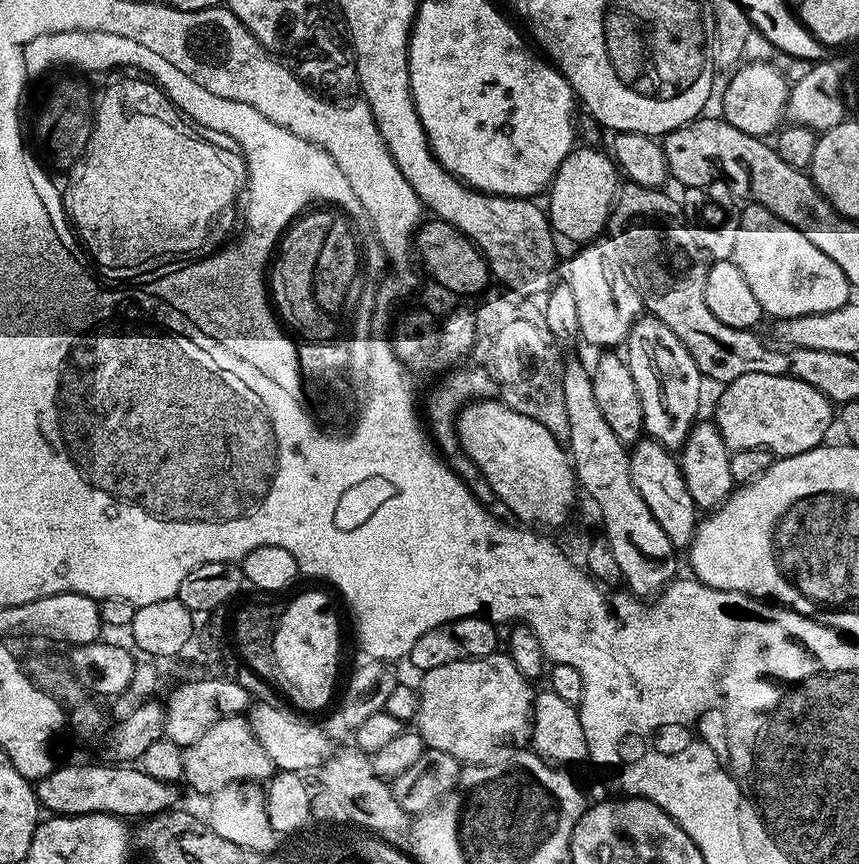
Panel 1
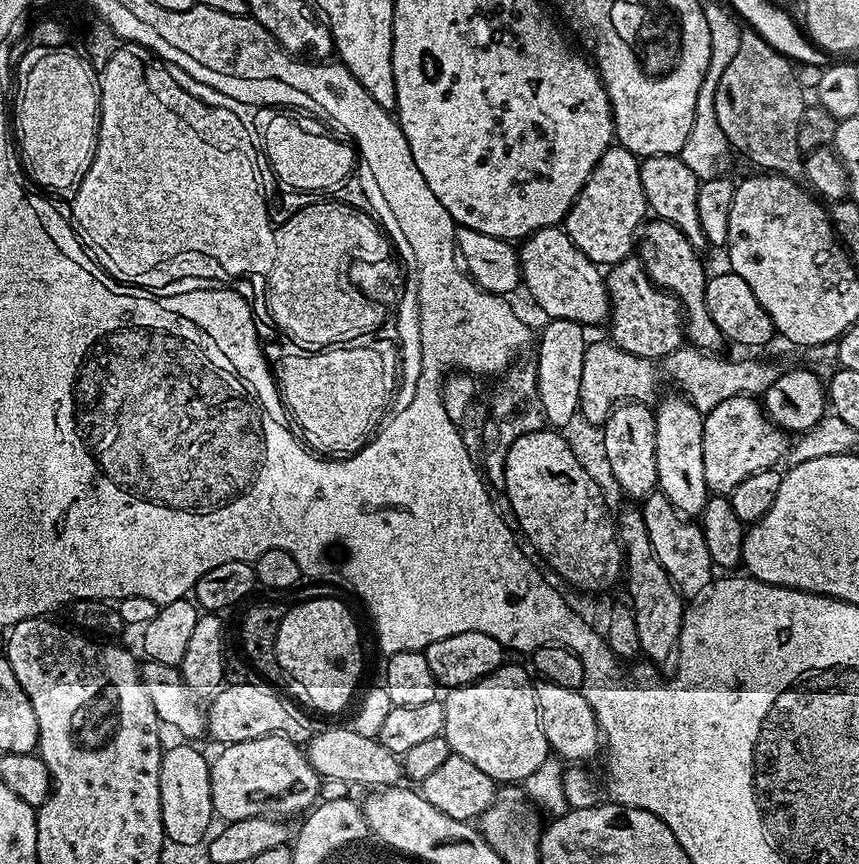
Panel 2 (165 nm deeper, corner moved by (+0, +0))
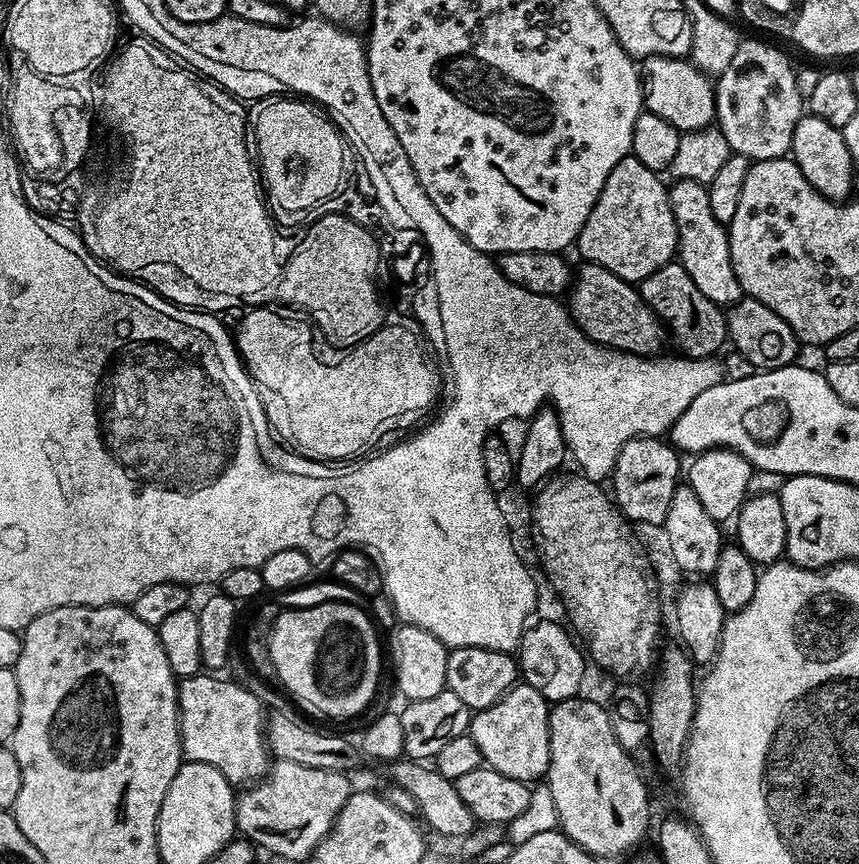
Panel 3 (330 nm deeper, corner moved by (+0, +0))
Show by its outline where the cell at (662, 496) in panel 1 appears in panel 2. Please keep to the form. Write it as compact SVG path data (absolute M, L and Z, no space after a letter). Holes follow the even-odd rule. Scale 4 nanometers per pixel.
M658 490L645 496L639 511L646 522L646 534L650 534L650 546L654 546L654 554L658 562L662 562L662 570L666 570L666 574L676 583L680 595L696 598L707 593L714 580L714 565L706 546L703 527L674 510L674 506L670 506L670 498Z

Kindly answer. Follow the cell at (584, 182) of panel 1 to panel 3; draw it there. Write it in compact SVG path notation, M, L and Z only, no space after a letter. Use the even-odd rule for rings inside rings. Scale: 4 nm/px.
M631 154L624 156L622 162L610 170L610 178L606 178L602 194L598 194L598 202L594 202L594 210L590 210L590 218L586 218L574 245L575 251L580 251L581 261L602 266L633 286L654 274L654 270L673 263L678 252L678 230L674 210L670 210L669 185L660 179L657 172L642 166L642 162Z

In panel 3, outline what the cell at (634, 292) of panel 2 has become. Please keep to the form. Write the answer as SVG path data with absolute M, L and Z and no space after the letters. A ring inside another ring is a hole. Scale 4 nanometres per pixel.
M678 262L654 270L654 274L650 274L646 279L640 281L638 291L641 298L646 302L646 306L650 306L650 310L664 325L671 343L673 340L681 348L677 349L687 359L701 360L707 356L715 357L717 355L716 351L723 344L727 345L729 343L728 318L725 309L719 304L710 302L710 298L706 298L706 294L702 294L702 290L698 290L698 286L694 286L694 278L690 278L690 274L686 274L686 270Z

